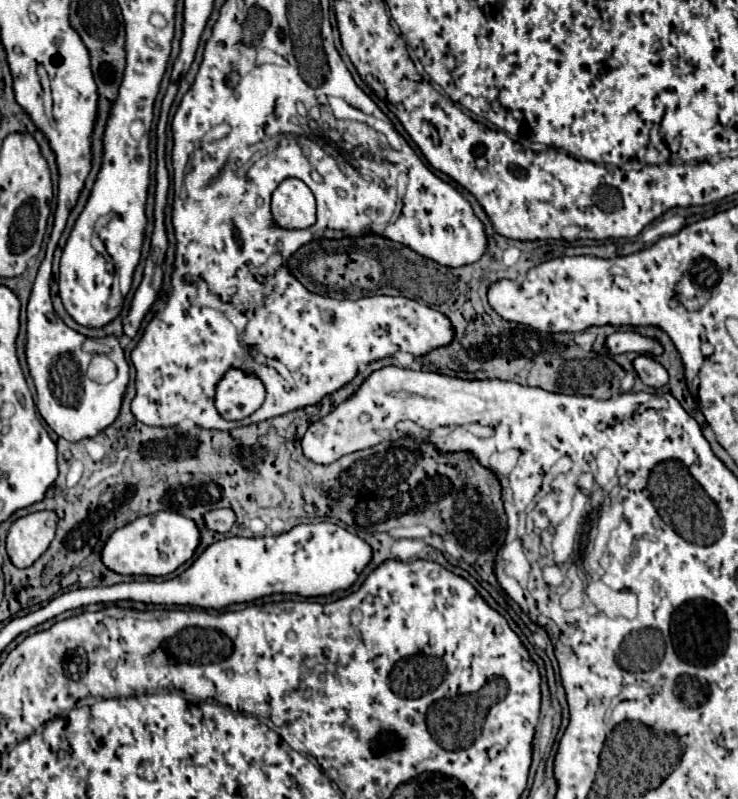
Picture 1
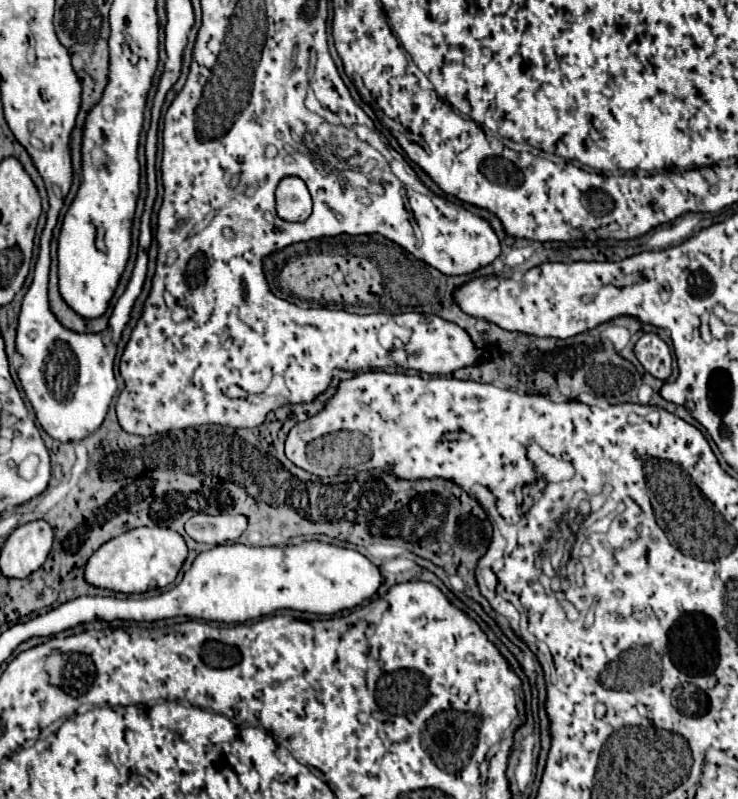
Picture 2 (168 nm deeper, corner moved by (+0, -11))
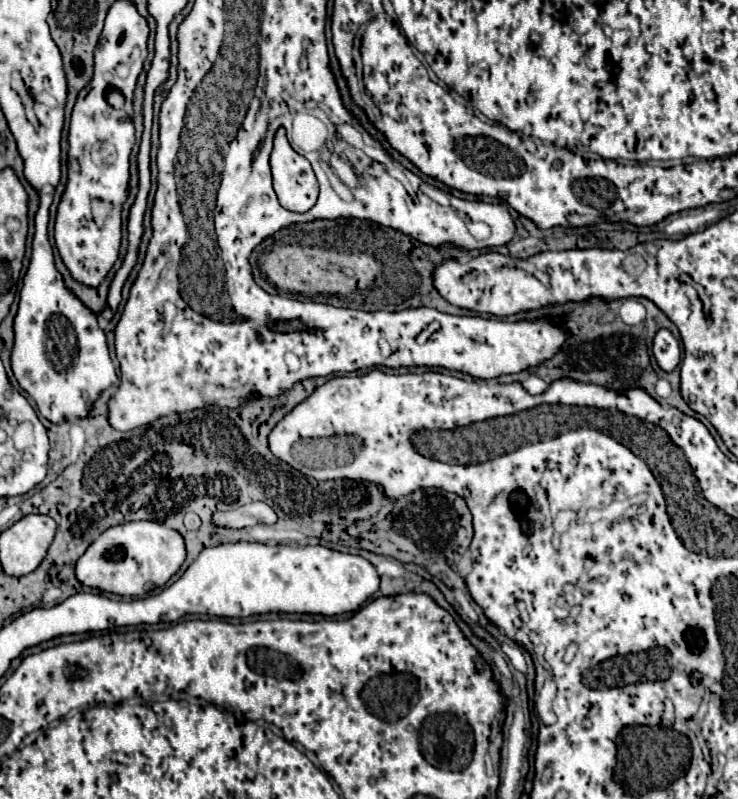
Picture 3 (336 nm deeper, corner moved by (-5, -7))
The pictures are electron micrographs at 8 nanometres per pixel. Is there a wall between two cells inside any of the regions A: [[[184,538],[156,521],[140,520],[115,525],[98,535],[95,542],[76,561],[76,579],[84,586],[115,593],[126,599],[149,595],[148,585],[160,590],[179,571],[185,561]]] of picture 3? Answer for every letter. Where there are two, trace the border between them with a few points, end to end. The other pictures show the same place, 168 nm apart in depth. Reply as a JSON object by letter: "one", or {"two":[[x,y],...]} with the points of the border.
{"A":"one"}

